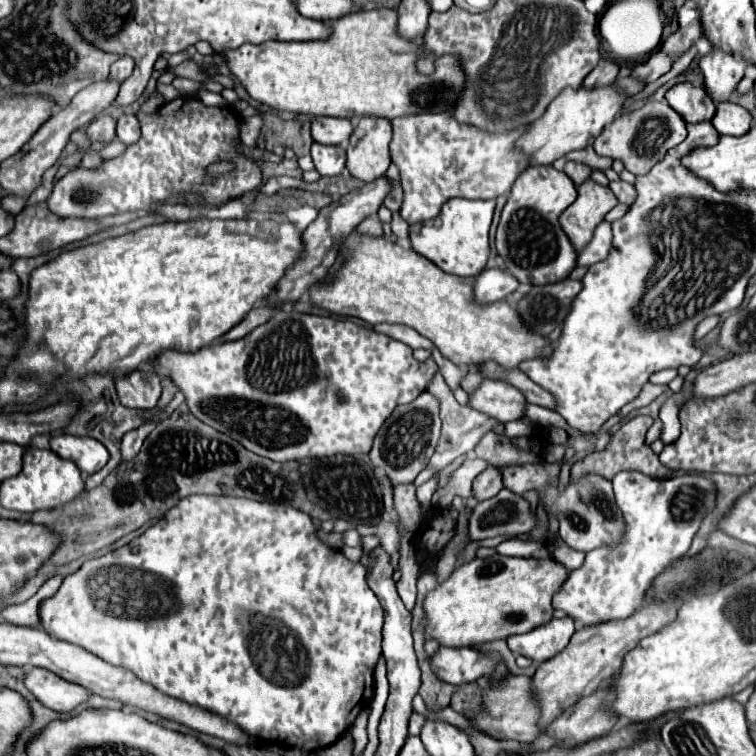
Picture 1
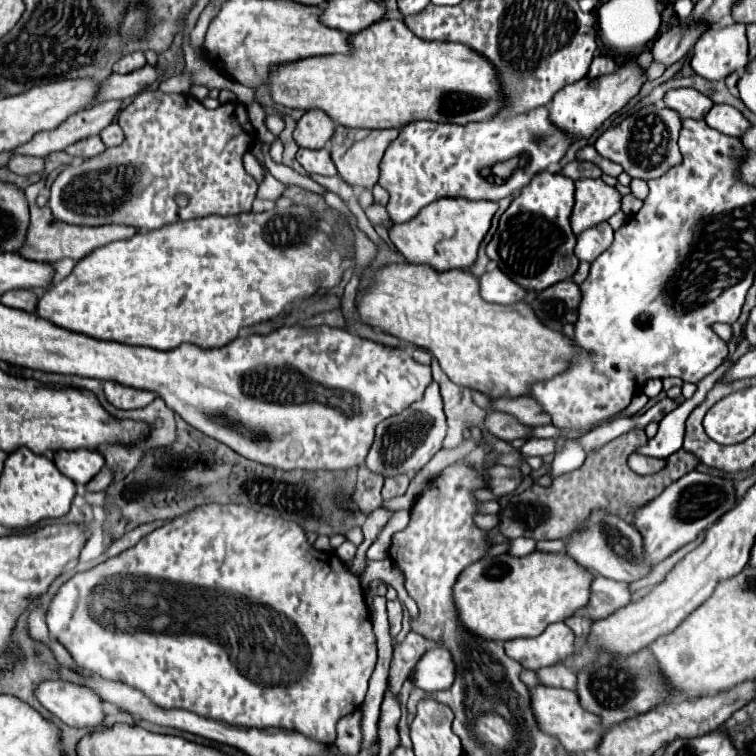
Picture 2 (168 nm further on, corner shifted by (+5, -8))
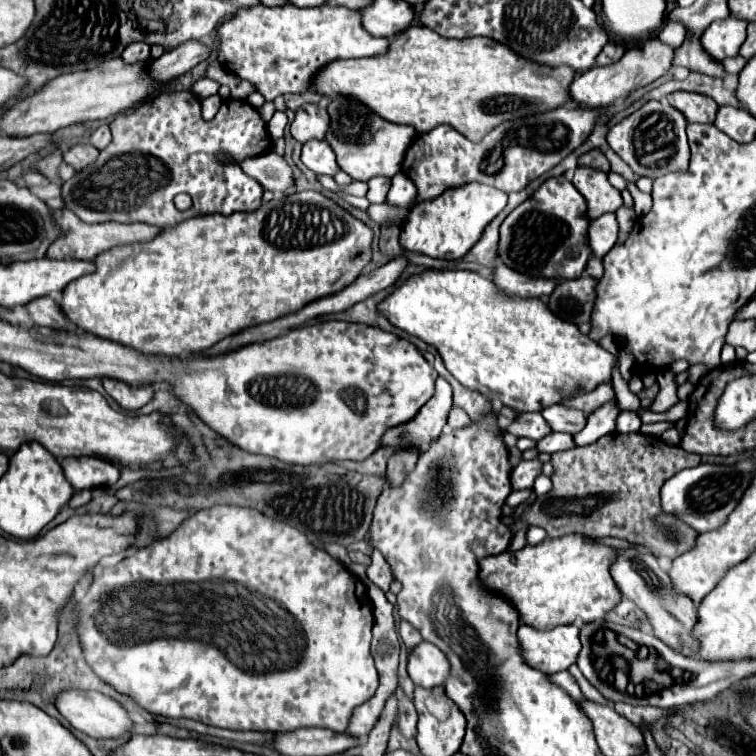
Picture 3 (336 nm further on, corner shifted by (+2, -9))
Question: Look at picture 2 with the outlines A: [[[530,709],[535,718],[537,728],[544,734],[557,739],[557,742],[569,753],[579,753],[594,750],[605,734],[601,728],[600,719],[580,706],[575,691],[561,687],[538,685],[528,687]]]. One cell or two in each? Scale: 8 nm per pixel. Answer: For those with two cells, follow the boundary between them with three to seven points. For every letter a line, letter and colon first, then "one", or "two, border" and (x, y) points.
A: one

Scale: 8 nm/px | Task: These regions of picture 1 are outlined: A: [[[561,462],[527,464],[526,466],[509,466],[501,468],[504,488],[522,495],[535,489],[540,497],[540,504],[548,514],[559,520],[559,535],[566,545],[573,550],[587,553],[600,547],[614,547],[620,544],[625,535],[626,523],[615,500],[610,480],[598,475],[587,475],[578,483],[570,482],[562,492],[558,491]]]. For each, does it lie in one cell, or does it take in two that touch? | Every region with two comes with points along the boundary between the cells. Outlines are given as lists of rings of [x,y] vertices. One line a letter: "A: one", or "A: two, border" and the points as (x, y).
A: one

